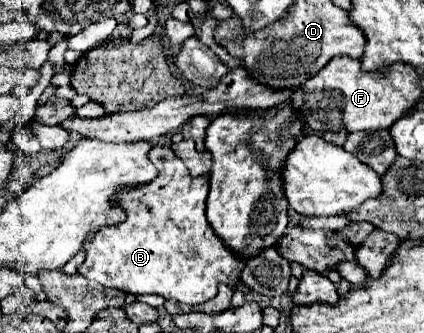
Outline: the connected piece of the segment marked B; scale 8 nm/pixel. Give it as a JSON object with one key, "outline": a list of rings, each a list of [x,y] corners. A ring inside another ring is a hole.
{"outline":[[[154,146],[148,156],[150,162],[158,168],[158,176],[142,186],[122,186],[118,190],[114,202],[126,212],[126,220],[96,234],[96,248],[86,250],[86,260],[78,266],[78,274],[126,294],[160,294],[166,300],[176,300],[188,306],[202,304],[214,298],[220,282],[234,286],[240,280],[240,272],[246,262],[238,260],[238,256],[224,248],[222,240],[214,236],[206,220],[208,178],[192,178],[182,160],[178,160],[166,146]]]}

